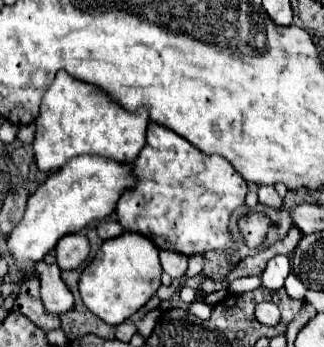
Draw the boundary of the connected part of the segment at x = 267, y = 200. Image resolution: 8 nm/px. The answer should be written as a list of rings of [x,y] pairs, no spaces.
[[[261,185],[259,191],[257,191],[257,195],[259,195],[259,203],[261,203],[261,205],[273,207],[273,209],[285,209],[283,199],[277,195],[275,187],[271,187],[271,185]]]

